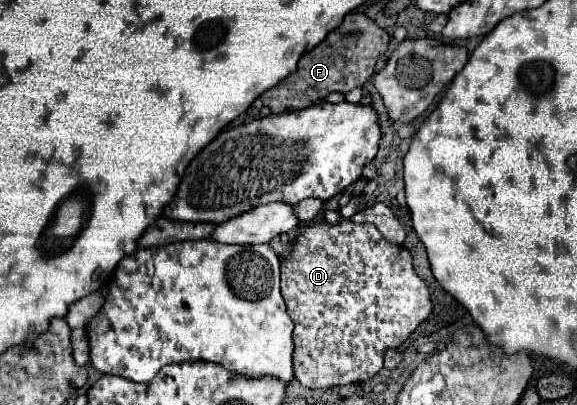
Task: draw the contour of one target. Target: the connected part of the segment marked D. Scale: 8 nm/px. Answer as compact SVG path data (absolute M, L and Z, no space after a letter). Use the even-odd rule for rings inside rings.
M351 220L335 226L313 224L299 234L291 256L281 264L281 294L295 324L293 370L305 388L367 382L383 368L383 352L403 344L431 314L429 290L415 274L411 254L403 246L387 242L373 224L353 224Z

